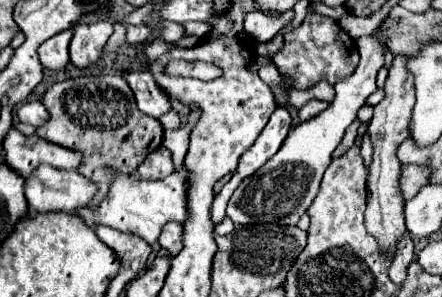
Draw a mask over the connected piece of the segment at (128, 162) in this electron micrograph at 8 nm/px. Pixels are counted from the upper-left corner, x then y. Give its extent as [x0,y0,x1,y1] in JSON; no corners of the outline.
[36,75,162,208]

